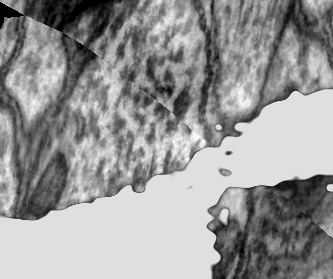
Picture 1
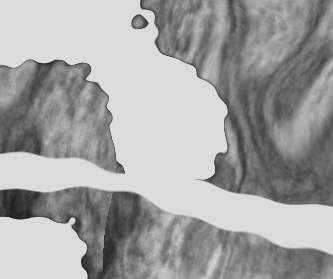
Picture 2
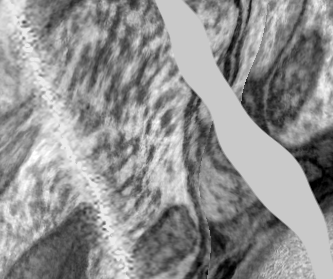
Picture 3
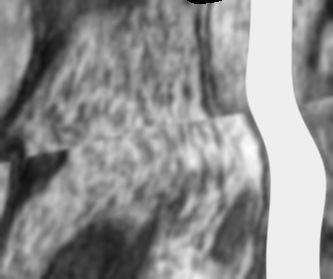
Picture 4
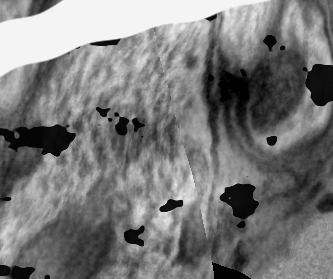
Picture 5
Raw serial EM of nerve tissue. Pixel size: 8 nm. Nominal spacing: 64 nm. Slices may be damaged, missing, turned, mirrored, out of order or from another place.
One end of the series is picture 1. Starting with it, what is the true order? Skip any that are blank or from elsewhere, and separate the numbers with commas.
1, 2, 4, 5, 3

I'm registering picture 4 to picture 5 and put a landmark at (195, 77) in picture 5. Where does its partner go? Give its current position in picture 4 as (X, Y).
(196, 106)

